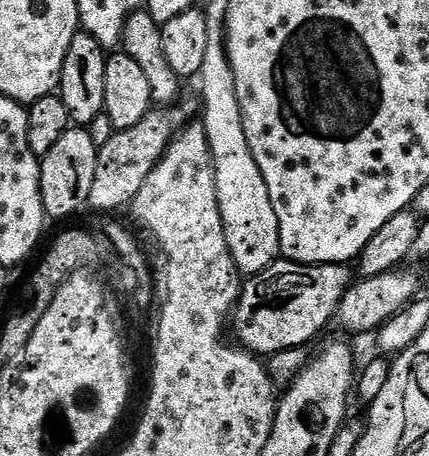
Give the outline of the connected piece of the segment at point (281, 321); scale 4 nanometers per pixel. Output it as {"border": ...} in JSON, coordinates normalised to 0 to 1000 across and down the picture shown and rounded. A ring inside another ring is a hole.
{"border":[[[646,568],[606,599],[585,601],[566,618],[559,651],[550,658],[538,719],[550,719],[548,746],[580,774],[632,779],[669,765],[704,765],[725,759],[725,748],[767,711],[776,711],[802,640],[825,612],[809,579],[706,581],[692,572]]]}

